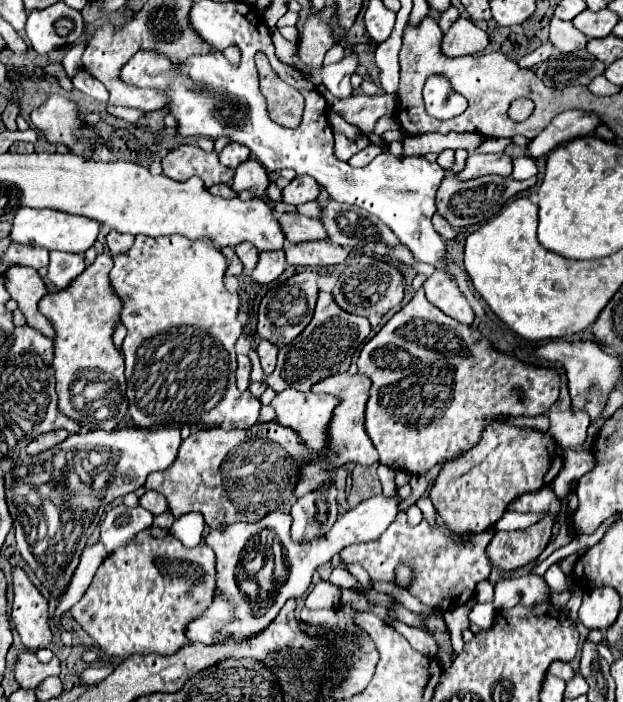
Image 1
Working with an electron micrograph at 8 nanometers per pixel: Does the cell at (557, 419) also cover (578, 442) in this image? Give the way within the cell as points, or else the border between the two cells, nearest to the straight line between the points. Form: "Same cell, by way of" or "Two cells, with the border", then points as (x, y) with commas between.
Same cell, by way of (575, 431)

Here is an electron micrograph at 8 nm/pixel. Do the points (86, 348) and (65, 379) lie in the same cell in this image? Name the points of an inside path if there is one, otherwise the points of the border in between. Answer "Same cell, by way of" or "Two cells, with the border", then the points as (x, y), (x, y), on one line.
Same cell, by way of (75, 362)

